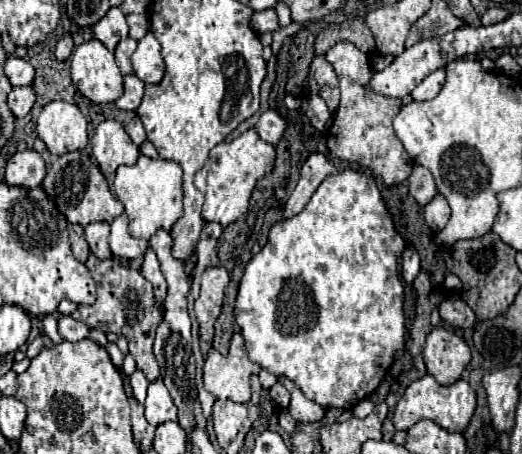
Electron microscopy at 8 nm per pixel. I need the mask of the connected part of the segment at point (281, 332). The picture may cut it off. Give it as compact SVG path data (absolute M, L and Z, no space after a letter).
M346 169L344 173L336 173L332 177L326 177L320 187L316 189L316 193L312 195L312 199L308 201L308 205L304 207L302 213L298 213L292 219L280 221L270 229L268 235L268 243L264 245L264 249L250 259L250 263L244 269L244 277L240 281L240 289L238 289L238 297L236 297L236 307L234 307L234 315L236 315L236 323L242 329L242 337L246 341L246 351L248 357L252 361L256 361L260 367L272 371L274 375L286 375L288 379L292 379L300 391L316 401L322 407L338 407L338 409L352 409L358 401L366 399L370 393L376 391L376 387L380 385L380 381L384 379L388 367L394 361L394 353L398 349L404 348L404 333L406 333L406 325L404 325L404 288L400 275L398 275L398 255L404 251L404 239L400 233L396 233L394 227L394 219L390 215L390 211L386 209L386 203L380 195L380 189L376 185L376 181L370 175L358 173L354 169Z

